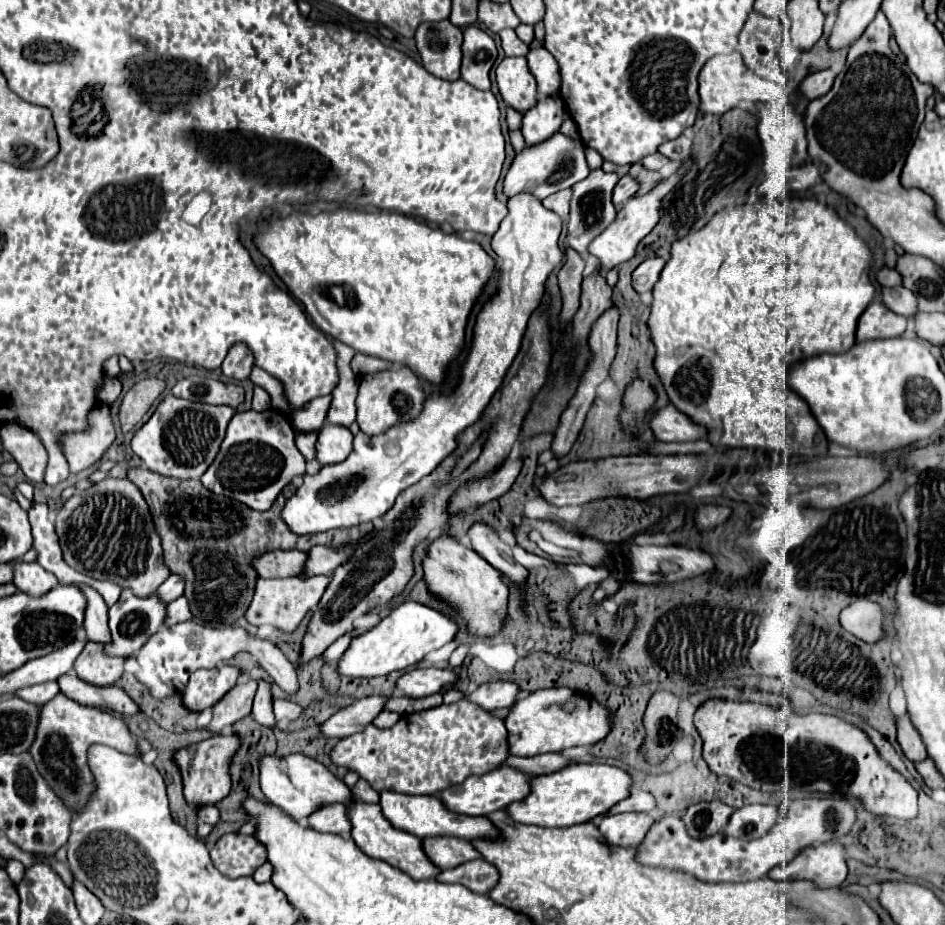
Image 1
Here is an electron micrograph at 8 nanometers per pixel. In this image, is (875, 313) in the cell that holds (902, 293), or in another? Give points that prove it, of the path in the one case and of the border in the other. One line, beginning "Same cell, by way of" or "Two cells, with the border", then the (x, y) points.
Two cells, with the border (879, 298), (884, 302), (884, 305), (887, 306), (888, 309), (890, 309), (890, 311), (893, 311), (898, 315), (906, 316), (911, 322)

